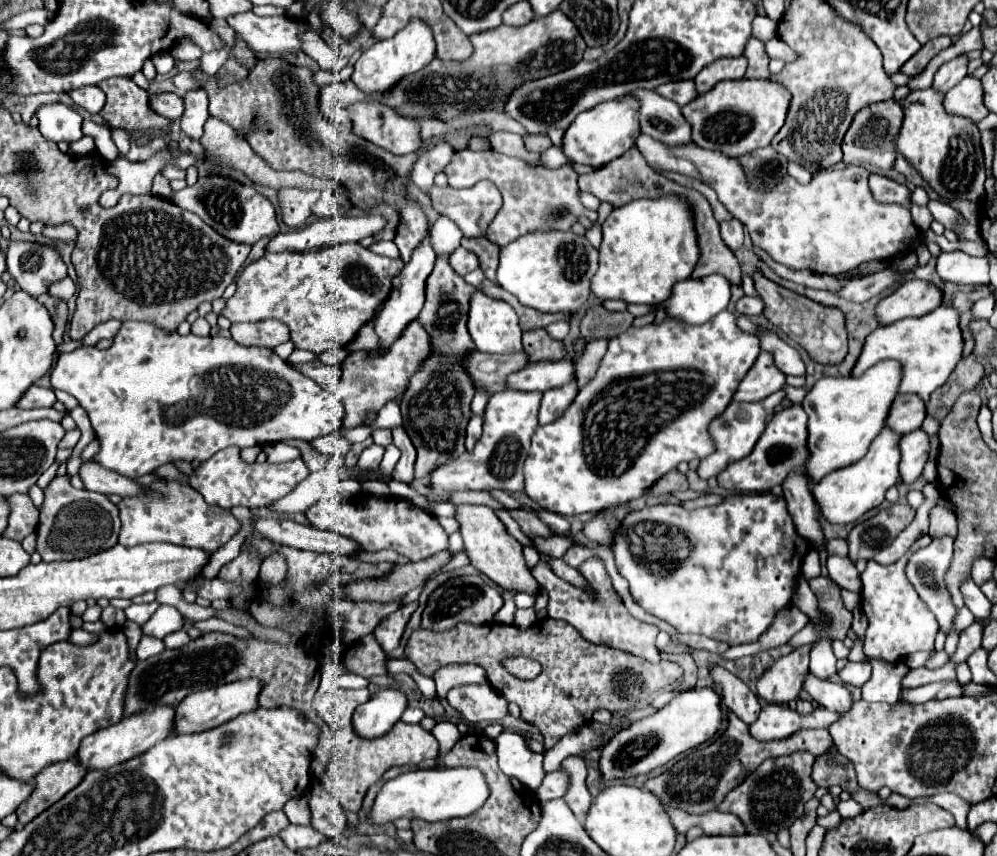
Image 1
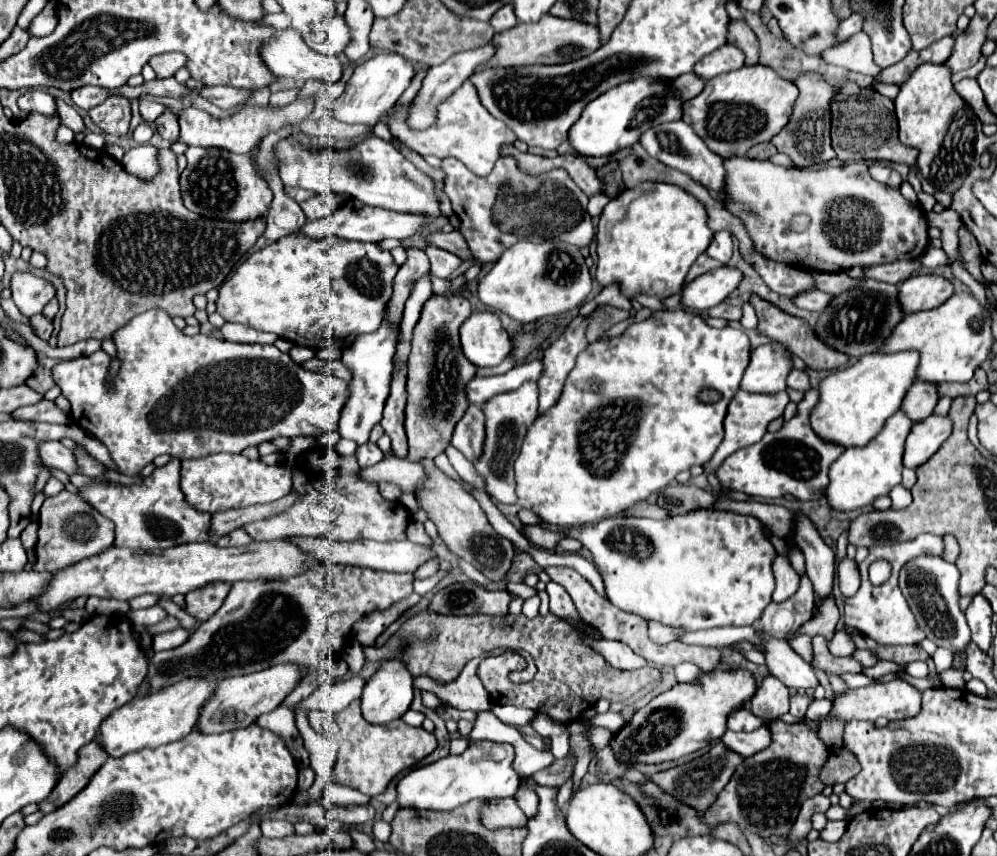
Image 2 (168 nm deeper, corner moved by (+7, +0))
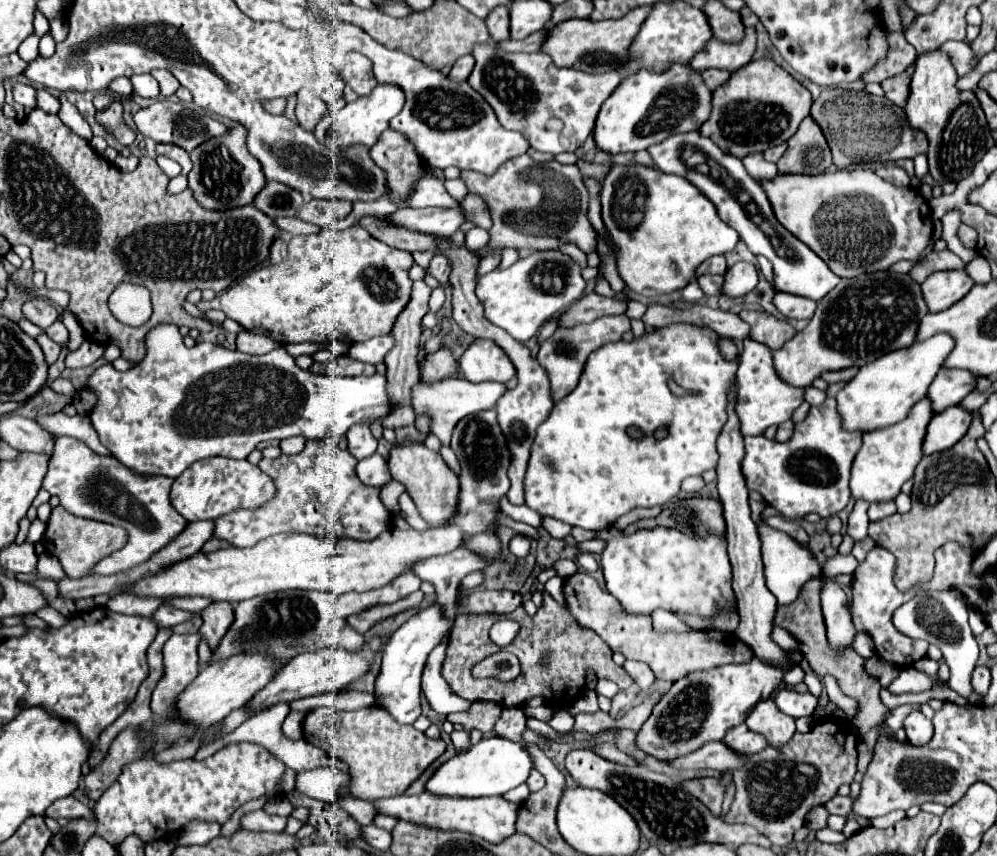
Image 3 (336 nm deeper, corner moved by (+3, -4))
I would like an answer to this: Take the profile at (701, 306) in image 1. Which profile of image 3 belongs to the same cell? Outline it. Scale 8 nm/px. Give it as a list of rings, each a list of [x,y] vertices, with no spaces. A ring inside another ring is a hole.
[[[736,262],[726,274],[724,274],[724,286],[722,294],[730,298],[738,298],[754,290],[758,284],[758,268],[752,262]]]

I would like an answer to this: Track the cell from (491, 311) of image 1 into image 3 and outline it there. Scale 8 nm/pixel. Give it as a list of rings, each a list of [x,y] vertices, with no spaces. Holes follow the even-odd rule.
[[[476,338],[462,354],[460,370],[462,378],[466,378],[468,382],[492,380],[506,384],[516,374],[508,356],[504,356],[504,350],[492,344],[492,340],[480,340],[480,338]]]

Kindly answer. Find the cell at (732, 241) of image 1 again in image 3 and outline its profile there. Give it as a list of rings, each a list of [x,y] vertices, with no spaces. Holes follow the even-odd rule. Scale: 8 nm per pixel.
[[[712,256],[708,260],[704,260],[698,268],[696,268],[696,278],[702,274],[724,274],[726,272],[726,260],[724,256]]]

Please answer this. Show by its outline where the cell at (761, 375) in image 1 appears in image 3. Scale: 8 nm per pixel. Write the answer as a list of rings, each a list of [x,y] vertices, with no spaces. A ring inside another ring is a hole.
[[[872,272],[842,280],[828,292],[808,322],[784,348],[774,352],[774,364],[782,380],[810,386],[824,372],[850,366],[866,366],[890,350],[900,350],[916,340],[918,324],[928,314],[920,284],[908,274]],[[892,346],[892,348],[890,348]]]

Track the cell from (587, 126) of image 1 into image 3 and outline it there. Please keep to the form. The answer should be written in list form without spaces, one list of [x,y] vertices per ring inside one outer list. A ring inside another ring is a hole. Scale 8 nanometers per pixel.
[[[672,64],[664,72],[640,68],[636,74],[622,80],[612,96],[602,104],[594,128],[596,146],[604,152],[638,152],[652,144],[664,142],[672,134],[700,130],[710,118],[712,92],[706,88],[702,74],[688,64]]]

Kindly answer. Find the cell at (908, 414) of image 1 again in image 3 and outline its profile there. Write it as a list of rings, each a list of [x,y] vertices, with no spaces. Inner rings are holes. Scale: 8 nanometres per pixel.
[[[942,368],[928,390],[928,398],[932,400],[934,412],[960,404],[962,398],[966,398],[976,388],[976,382],[978,376],[970,370]]]

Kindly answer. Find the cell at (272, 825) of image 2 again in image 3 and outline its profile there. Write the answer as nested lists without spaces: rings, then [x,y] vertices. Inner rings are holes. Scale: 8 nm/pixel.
[[[254,810],[240,818],[240,826],[256,832],[282,832],[286,826],[286,818],[270,816],[264,810]]]

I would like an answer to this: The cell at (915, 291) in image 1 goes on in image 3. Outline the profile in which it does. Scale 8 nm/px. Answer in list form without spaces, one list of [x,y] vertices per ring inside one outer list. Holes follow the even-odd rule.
[[[962,268],[962,270],[936,272],[928,276],[928,280],[922,284],[922,292],[930,312],[942,312],[952,304],[956,304],[958,300],[962,300],[972,286],[974,280]]]

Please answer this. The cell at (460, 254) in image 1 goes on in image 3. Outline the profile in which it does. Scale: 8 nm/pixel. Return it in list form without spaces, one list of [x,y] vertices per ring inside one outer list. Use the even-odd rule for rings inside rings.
[[[436,254],[436,256],[430,260],[428,274],[434,276],[440,284],[448,284],[448,276],[450,276],[450,264],[448,264],[448,258],[444,258],[442,254]]]

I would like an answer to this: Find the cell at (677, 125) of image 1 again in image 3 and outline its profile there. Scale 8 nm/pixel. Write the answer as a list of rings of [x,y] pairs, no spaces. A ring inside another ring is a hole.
[[[700,132],[676,134],[648,148],[648,154],[662,172],[680,174],[688,178],[694,186],[698,186],[704,196],[714,202],[720,218],[736,228],[748,250],[772,262],[774,290],[820,300],[840,282],[840,278],[832,274],[832,270],[818,254],[814,254],[804,242],[800,242],[776,220],[764,188],[754,178],[750,178],[744,164],[736,156],[722,152],[710,138],[704,138]]]

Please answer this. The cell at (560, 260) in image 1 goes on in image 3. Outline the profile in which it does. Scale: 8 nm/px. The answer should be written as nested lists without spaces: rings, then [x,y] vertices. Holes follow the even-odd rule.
[[[546,250],[520,258],[510,268],[480,276],[476,284],[476,296],[484,306],[484,318],[524,344],[542,328],[544,322],[556,314],[566,312],[570,304],[574,304],[584,294],[584,288],[586,282],[580,274],[580,266],[576,266],[560,250]]]

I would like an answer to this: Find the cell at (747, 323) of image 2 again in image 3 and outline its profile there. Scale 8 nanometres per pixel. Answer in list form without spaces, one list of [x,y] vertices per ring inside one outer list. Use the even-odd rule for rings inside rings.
[[[744,340],[744,352],[738,358],[738,372],[736,380],[740,384],[738,392],[738,404],[736,412],[740,416],[742,424],[742,434],[752,436],[752,434],[762,434],[768,426],[772,424],[782,424],[792,418],[794,410],[804,402],[804,388],[790,386],[784,382],[772,362],[772,352],[764,344],[756,344],[754,340]]]

